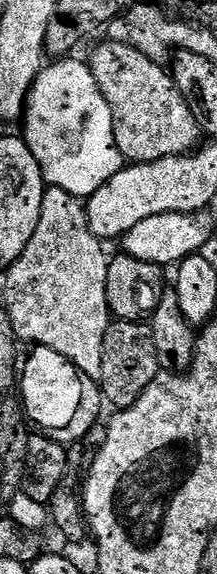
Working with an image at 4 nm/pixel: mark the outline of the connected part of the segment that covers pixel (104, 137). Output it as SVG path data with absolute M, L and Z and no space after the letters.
M75 56L52 62L55 62L52 66L51 63L44 65L37 80L31 85L21 137L26 142L29 152L33 152L47 186L56 186L77 199L86 200L111 177L117 176L119 170L125 166L125 159L113 136L113 112L105 96L101 96L101 88L90 65L86 61L78 62Z

